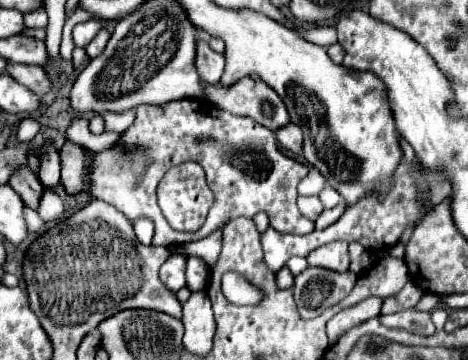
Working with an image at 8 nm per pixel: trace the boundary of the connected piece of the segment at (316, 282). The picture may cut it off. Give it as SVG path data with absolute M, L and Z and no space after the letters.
M307 268L295 276L295 302L299 314L309 320L329 306L339 304L355 286L355 272L333 272L325 268Z

